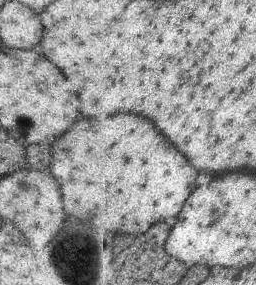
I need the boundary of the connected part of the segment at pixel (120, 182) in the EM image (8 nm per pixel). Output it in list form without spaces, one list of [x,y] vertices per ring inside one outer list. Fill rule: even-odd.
[[[122,113],[122,117],[90,117],[78,119],[70,131],[54,143],[52,173],[58,180],[64,199],[64,211],[94,227],[142,235],[162,219],[180,217],[200,171],[196,171],[186,155],[172,145],[172,141],[146,117]]]

